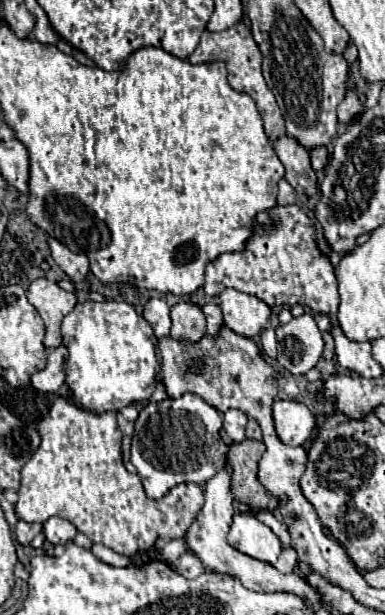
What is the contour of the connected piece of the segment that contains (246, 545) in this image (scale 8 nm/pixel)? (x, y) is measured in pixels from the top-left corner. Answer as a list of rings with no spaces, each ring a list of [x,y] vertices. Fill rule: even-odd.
[[[242,514],[234,516],[234,522],[228,532],[228,544],[268,564],[274,564],[282,552],[278,536],[266,524],[262,524],[254,516],[242,516]]]

